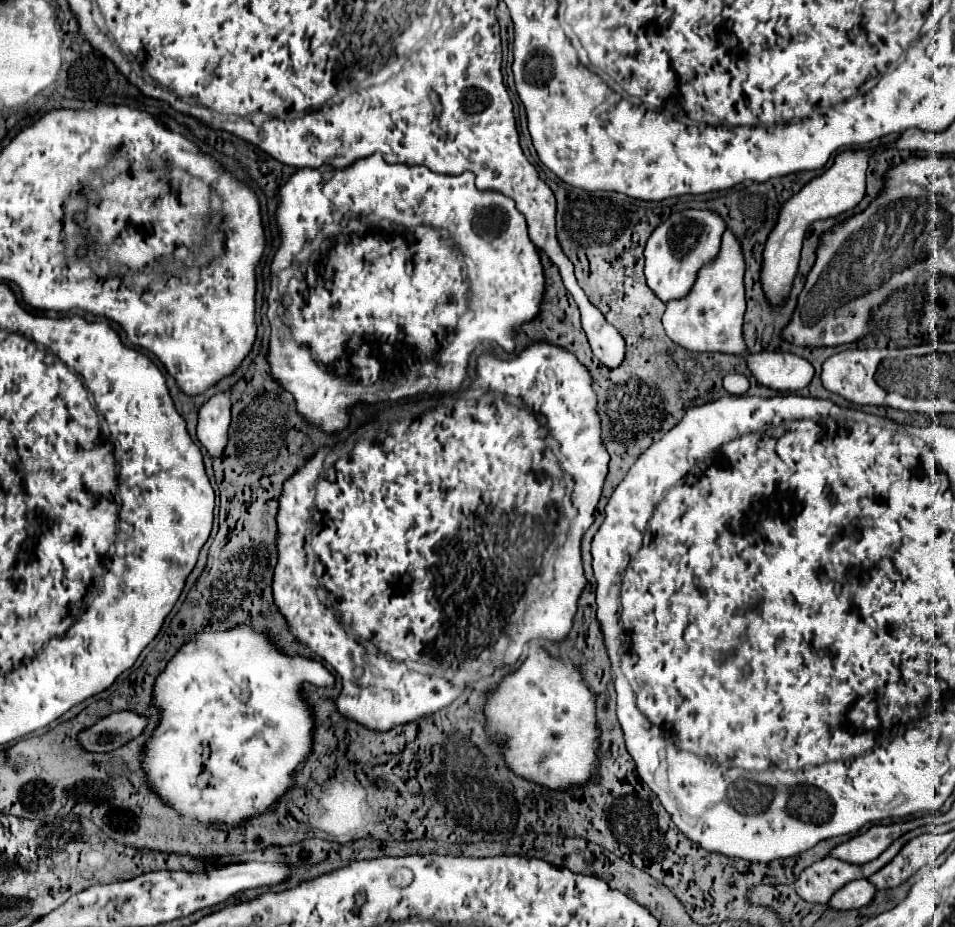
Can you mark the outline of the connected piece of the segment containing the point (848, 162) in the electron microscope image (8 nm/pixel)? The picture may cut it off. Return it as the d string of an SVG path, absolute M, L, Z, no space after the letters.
M864 148L864 150L846 150L840 152L834 164L814 180L810 180L798 194L794 194L780 210L778 222L768 234L764 252L762 252L762 270L760 270L760 284L770 306L782 306L792 290L792 282L798 274L800 264L800 250L806 228L828 216L838 216L842 212L852 210L864 198L864 182L866 182L866 168L870 158L878 152L878 148Z

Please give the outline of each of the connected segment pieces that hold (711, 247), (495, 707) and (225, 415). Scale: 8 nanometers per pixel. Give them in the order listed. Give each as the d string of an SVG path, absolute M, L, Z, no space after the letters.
M684 210L670 214L646 242L646 280L662 302L682 298L690 292L698 268L714 260L720 250L720 238L726 230L726 222L712 210Z
M534 650L526 658L526 662L514 674L506 676L498 690L490 694L484 712L488 718L488 732L498 736L500 744L506 750L506 762L510 762L510 768L516 774L542 782L552 790L566 790L572 784L582 786L590 778L598 782L600 762L596 758L598 728L594 714L594 696L588 692L580 668L574 668L560 660L552 660L544 650Z
M226 394L212 396L198 412L198 440L212 458L220 458L228 444L230 398Z

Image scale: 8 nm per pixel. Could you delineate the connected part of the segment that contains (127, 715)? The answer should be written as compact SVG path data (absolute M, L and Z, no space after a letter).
M132 710L114 712L96 722L92 728L84 730L80 734L80 742L90 752L110 752L138 738L144 732L146 724L148 718Z

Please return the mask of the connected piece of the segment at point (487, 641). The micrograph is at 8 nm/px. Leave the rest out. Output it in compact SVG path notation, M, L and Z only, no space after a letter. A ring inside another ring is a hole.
M534 342L528 348L524 348L520 354L507 360L498 358L494 352L480 354L476 360L478 360L478 366L476 366L478 378L476 380L480 382L482 390L490 390L490 392L484 392L478 400L458 398L452 406L430 408L420 418L398 418L388 428L380 428L380 430L362 428L362 434L354 442L352 450L346 456L338 458L334 462L334 466L330 466L326 470L326 474L324 474L322 464L324 464L324 458L328 454L328 448L320 448L300 470L296 470L290 478L286 478L286 482L282 486L282 494L278 498L278 514L276 514L278 562L276 562L274 578L272 578L274 604L280 610L280 614L286 618L288 630L294 636L294 640L302 646L308 646L314 654L318 654L322 660L326 660L334 668L334 672L342 678L342 692L336 698L338 714L342 714L346 720L352 720L352 722L366 726L368 730L388 732L394 726L402 726L406 722L414 722L418 718L426 718L426 716L436 714L438 710L450 706L470 682L476 682L484 676L492 676L492 672L498 666L502 668L502 666L516 664L520 654L522 654L524 644L534 640L534 638L546 638L546 640L552 640L552 642L562 642L572 628L572 620L574 620L574 614L576 614L576 608L578 608L578 598L580 598L582 590L586 588L586 578L584 578L582 558L580 558L580 540L594 522L596 504L602 496L602 486L604 486L604 478L608 474L608 462L610 462L610 456L608 456L606 448L602 446L602 422L600 422L600 414L596 410L598 398L596 398L596 392L592 388L592 374L570 350L566 350L562 346L548 344L548 342ZM506 394L526 400L530 410L526 406L512 404L506 398ZM534 412L544 414L548 418L548 422L542 424ZM546 432L550 432L550 436L558 442L558 448L560 448L560 452L556 452L558 460L556 460L552 448L546 444ZM558 462L562 462L562 470L566 470L566 476L574 478L574 498L572 500L574 500L574 506L578 508L578 516L570 524L568 540L560 548L560 552L558 552L558 544L554 544L554 540L556 540L554 526L556 526L556 520L558 520L556 504L562 502L566 484L564 484L562 470L560 470ZM310 534L312 534L310 546L312 546L312 550L314 550L314 554L316 554L316 558L322 566L318 570L318 580L314 578L314 572L306 562L304 544L310 538ZM506 546L514 546L514 550L510 550L510 554L508 554ZM318 584L332 598L336 598L336 610L338 610L340 618L320 600ZM340 620L352 630L352 634L356 634L360 638L378 638L378 640L372 640L372 646L370 646L366 642L360 642L358 638L352 638L350 632L344 630ZM408 658L412 658L412 662L420 662L422 666L416 668L416 670L414 668L396 668L396 664L406 664Z

